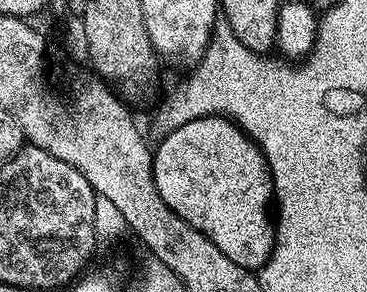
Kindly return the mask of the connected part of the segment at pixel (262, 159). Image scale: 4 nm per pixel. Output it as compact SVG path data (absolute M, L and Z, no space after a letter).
M222 114L194 118L168 131L160 140L159 147L156 145L153 150L153 176L157 192L161 192L161 200L165 200L165 204L169 204L169 208L177 212L181 220L211 237L213 244L221 246L233 264L241 264L241 268L258 272L275 247L273 187L266 154L259 151L258 145L239 123L224 118Z

